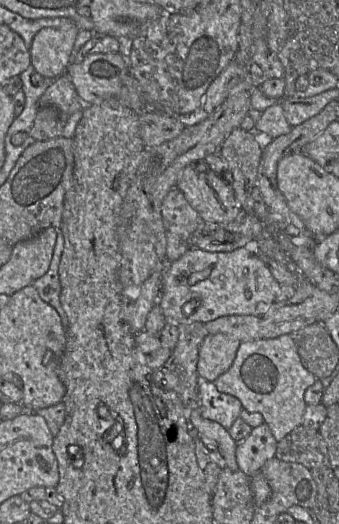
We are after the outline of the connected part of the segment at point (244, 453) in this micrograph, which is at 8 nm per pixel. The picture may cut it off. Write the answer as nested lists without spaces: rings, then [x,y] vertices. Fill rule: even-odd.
[[[267,424],[252,428],[250,435],[237,443],[239,469],[249,477],[261,472],[265,463],[275,457],[277,443]]]

